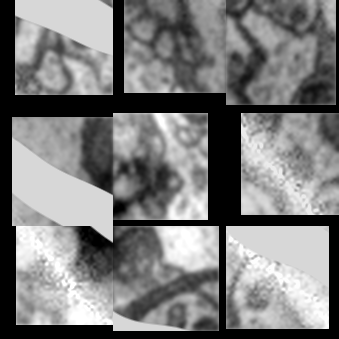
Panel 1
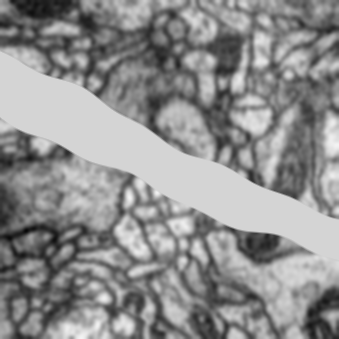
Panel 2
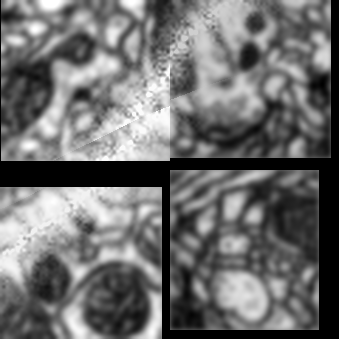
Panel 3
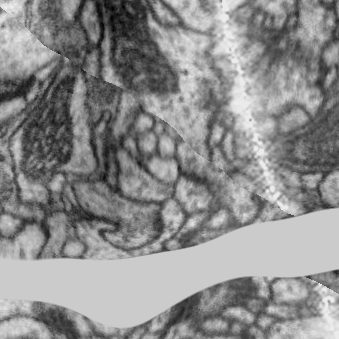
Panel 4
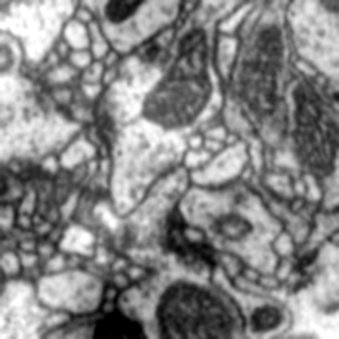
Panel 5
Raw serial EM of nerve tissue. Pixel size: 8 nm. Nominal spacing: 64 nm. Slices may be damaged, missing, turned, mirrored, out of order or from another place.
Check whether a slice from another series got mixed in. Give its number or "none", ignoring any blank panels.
1

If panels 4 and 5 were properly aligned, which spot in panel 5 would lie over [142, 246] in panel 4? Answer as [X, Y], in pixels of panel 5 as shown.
[219, 236]

